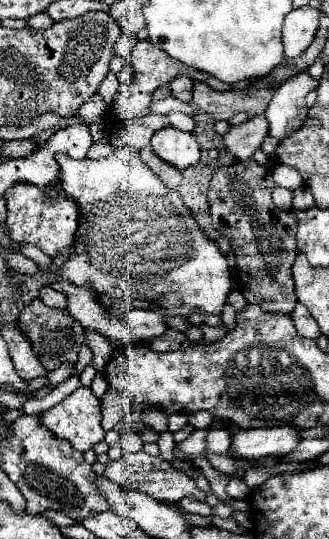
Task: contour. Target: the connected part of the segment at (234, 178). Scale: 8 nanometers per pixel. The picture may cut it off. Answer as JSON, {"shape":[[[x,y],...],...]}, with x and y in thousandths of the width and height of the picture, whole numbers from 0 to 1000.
{"shape":[[[717,297],[650,319],[632,353],[638,401],[669,434],[699,434],[723,486],[723,523],[736,549],[784,564],[802,579],[881,583],[906,560],[894,545],[888,490],[900,482],[900,404],[827,375],[827,319],[772,297]]]}

